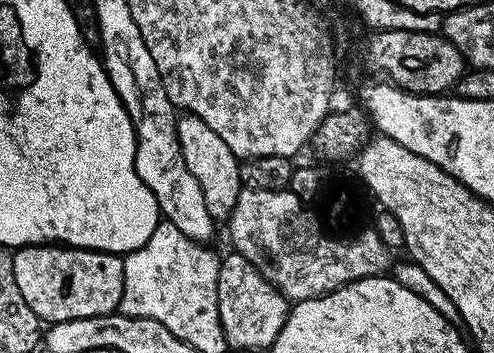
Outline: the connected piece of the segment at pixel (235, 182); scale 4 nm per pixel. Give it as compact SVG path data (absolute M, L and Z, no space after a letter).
M188 114L178 115L177 133L179 146L183 150L183 162L187 162L187 170L195 174L195 182L199 182L199 190L203 190L203 202L207 202L207 210L211 210L214 221L221 222L231 215L241 189L241 164L239 157L203 122L203 118L195 118Z

